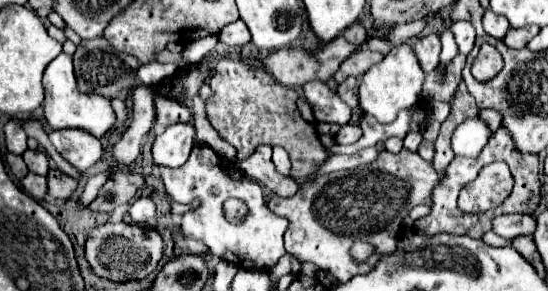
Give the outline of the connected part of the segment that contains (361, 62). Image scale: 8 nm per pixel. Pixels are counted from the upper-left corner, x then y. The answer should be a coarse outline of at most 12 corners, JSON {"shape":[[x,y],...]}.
{"shape":[[358,49],[340,63],[332,75],[336,83],[356,73],[366,73],[372,63],[382,59],[382,53]]}

